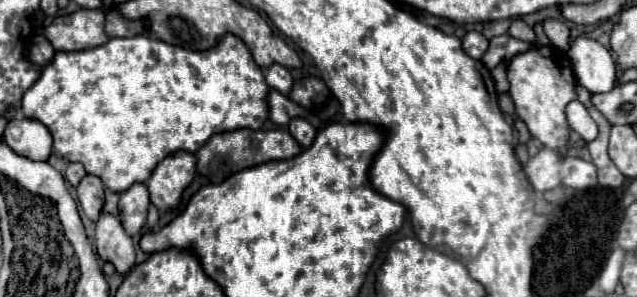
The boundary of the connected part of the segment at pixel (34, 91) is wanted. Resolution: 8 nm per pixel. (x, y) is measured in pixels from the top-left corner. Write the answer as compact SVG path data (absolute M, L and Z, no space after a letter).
M139 34L139 36L131 36L131 38L111 38L109 42L91 48L91 50L79 50L79 52L57 52L55 60L43 68L39 80L23 94L23 114L25 118L37 118L39 122L43 122L51 134L53 134L53 148L57 154L61 154L65 160L69 162L81 162L87 170L87 174L93 174L97 178L101 178L101 182L111 190L111 192L125 192L127 188L131 188L137 182L147 182L149 174L153 172L153 166L157 166L157 162L161 162L161 158L169 156L175 150L185 150L195 154L213 134L219 132L229 132L229 130L239 130L239 128L251 128L251 130L259 130L263 126L263 122L269 116L269 104L267 104L267 94L269 94L269 86L265 82L265 76L261 72L261 68L253 62L253 56L249 54L249 48L241 42L241 38L233 36L233 34L225 34L219 38L219 42L203 52L193 52L193 50L185 50L181 46L173 46L167 42L157 40L157 56L153 54L153 40Z

